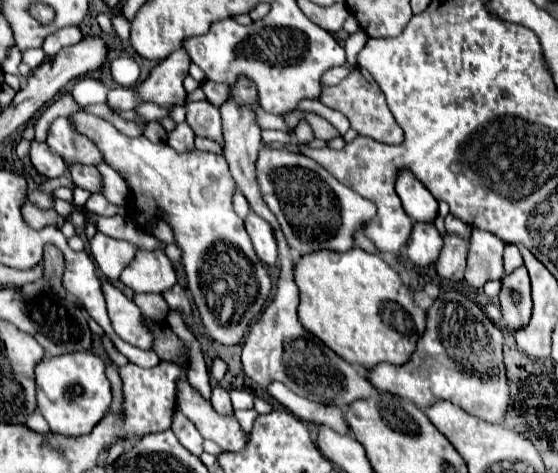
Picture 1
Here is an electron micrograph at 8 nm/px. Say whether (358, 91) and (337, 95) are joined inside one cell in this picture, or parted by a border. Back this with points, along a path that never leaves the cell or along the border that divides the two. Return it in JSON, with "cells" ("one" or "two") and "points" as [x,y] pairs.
{"cells":"one","points":[[339,97]]}

